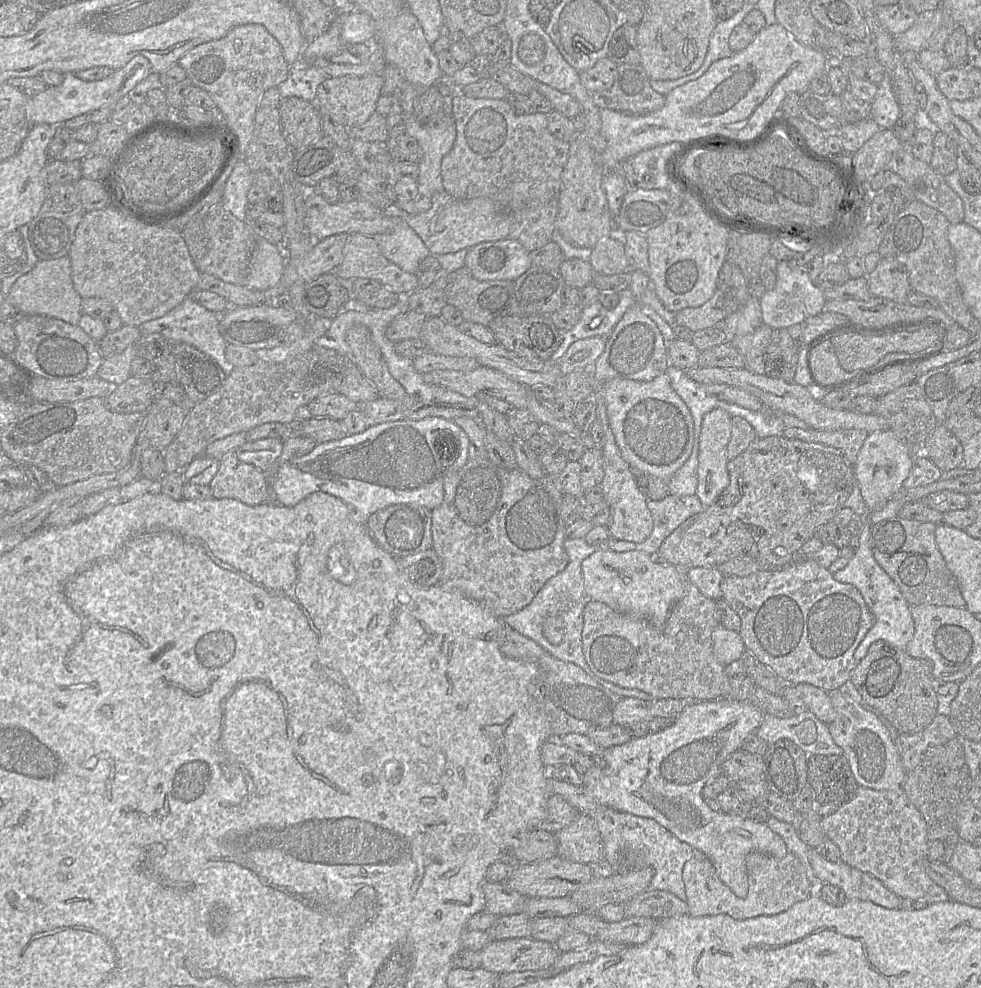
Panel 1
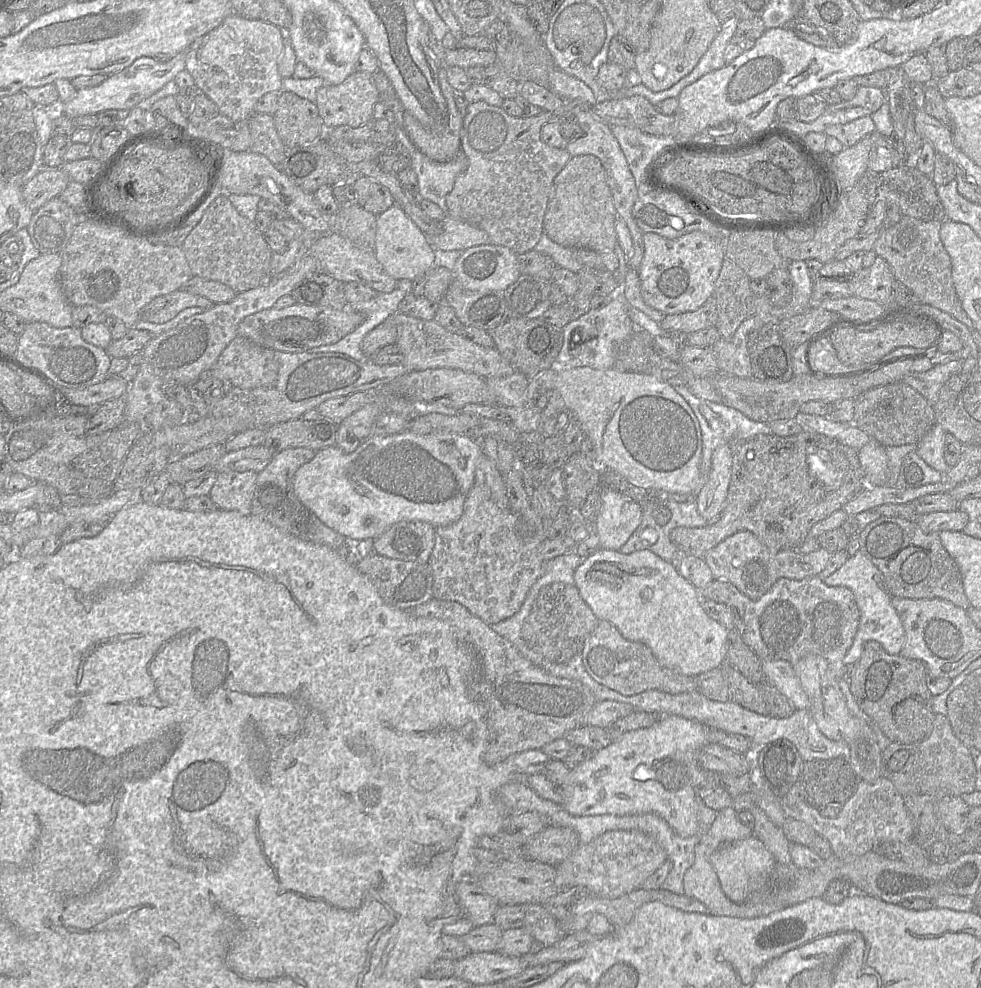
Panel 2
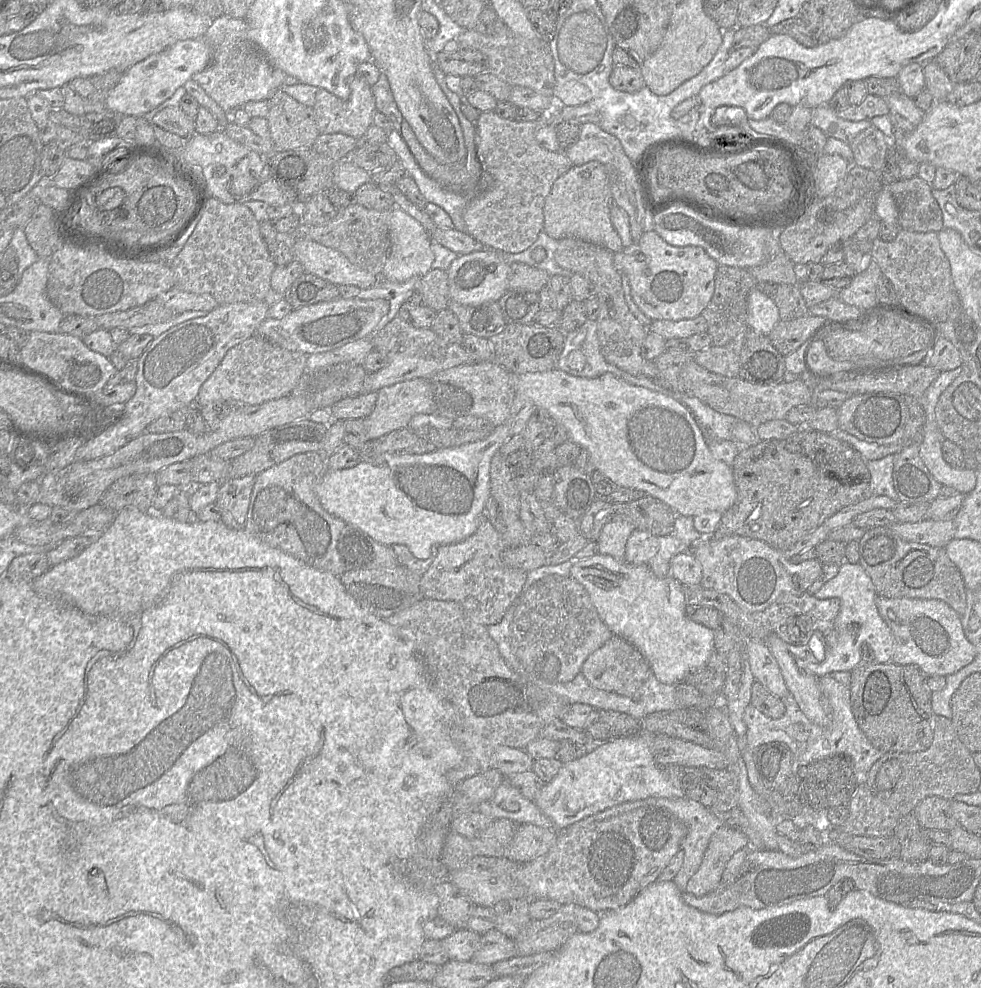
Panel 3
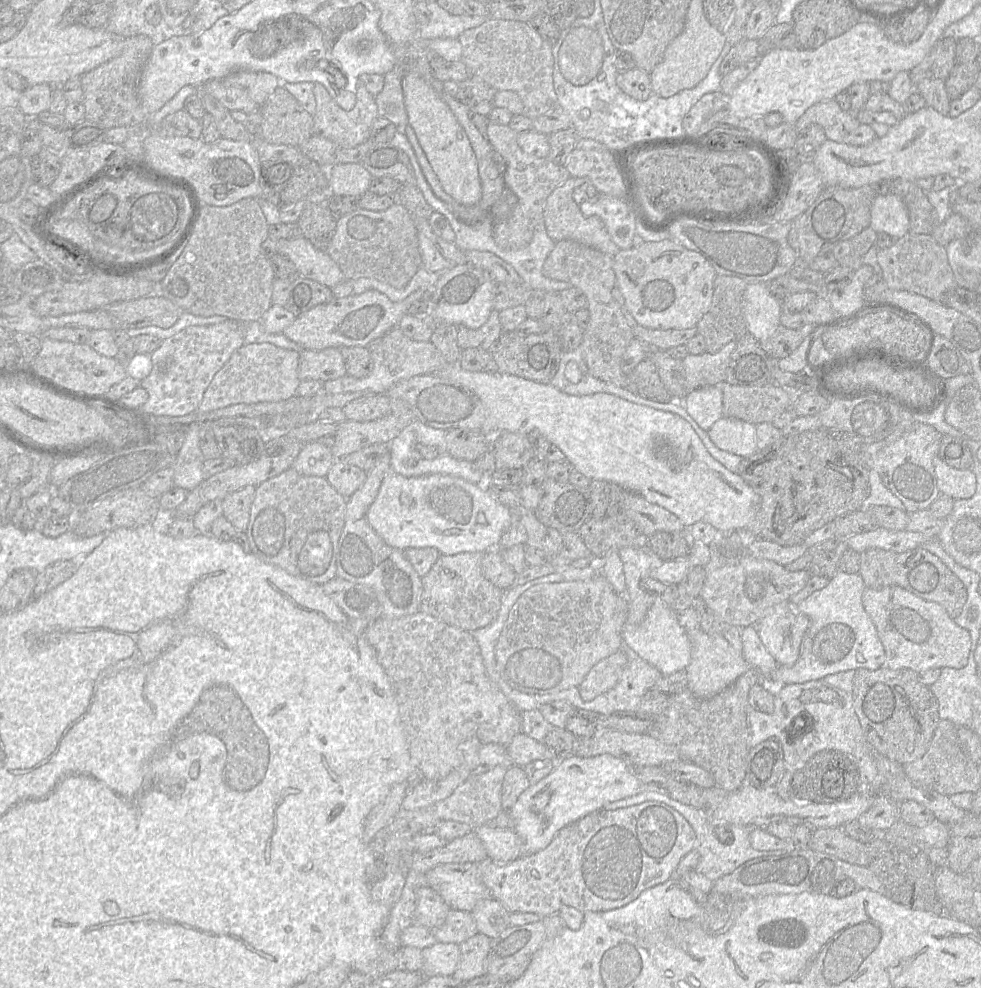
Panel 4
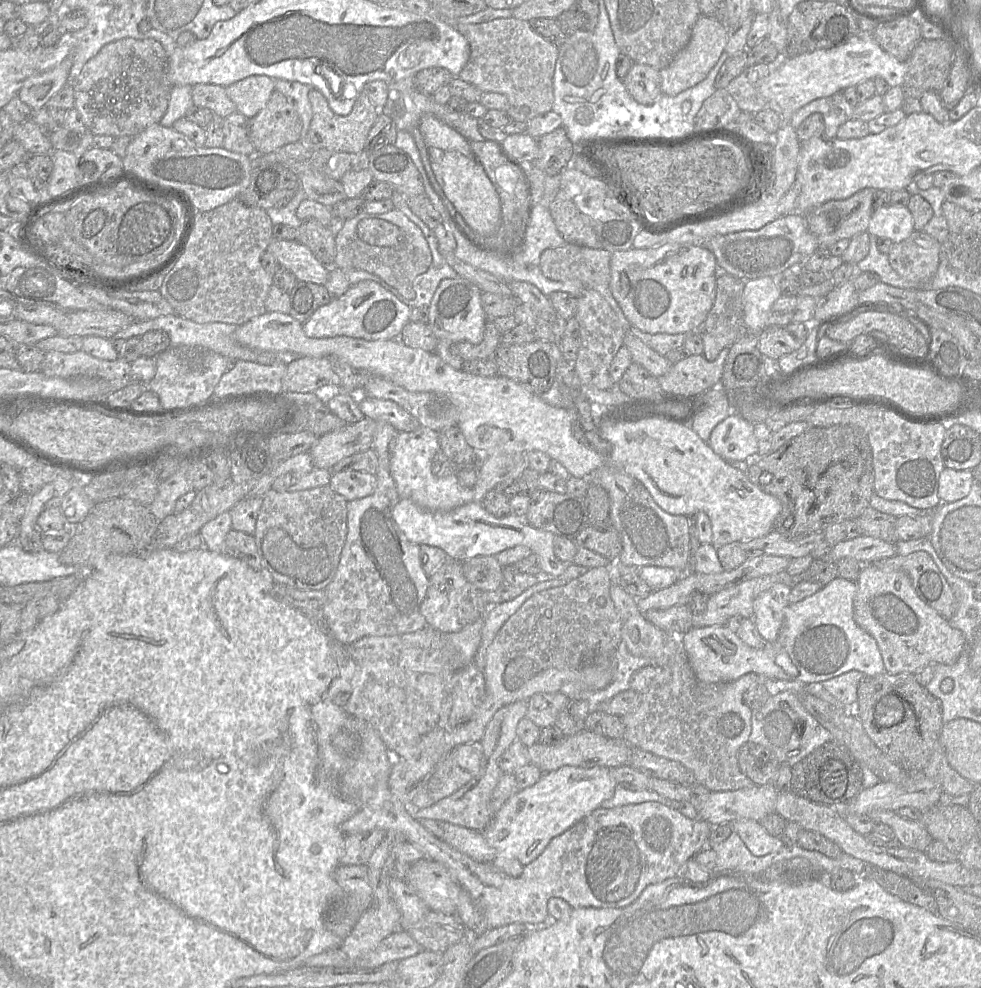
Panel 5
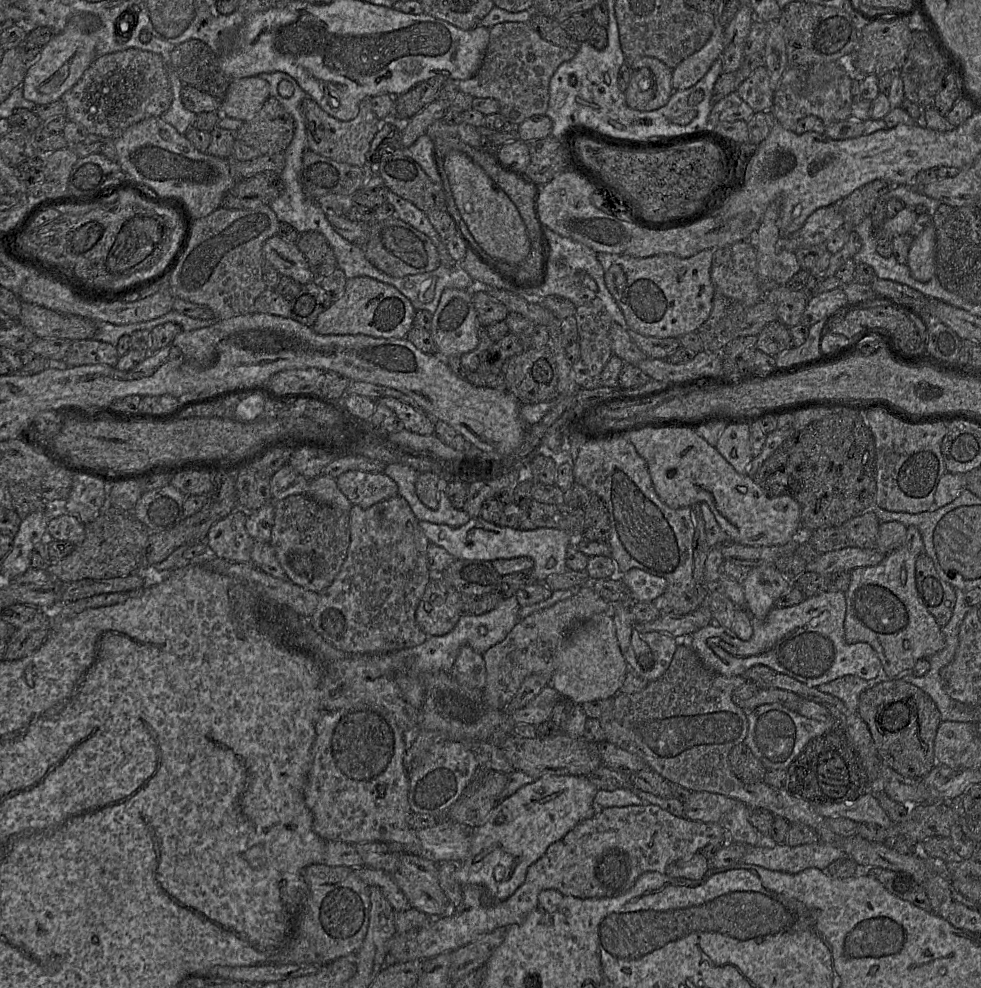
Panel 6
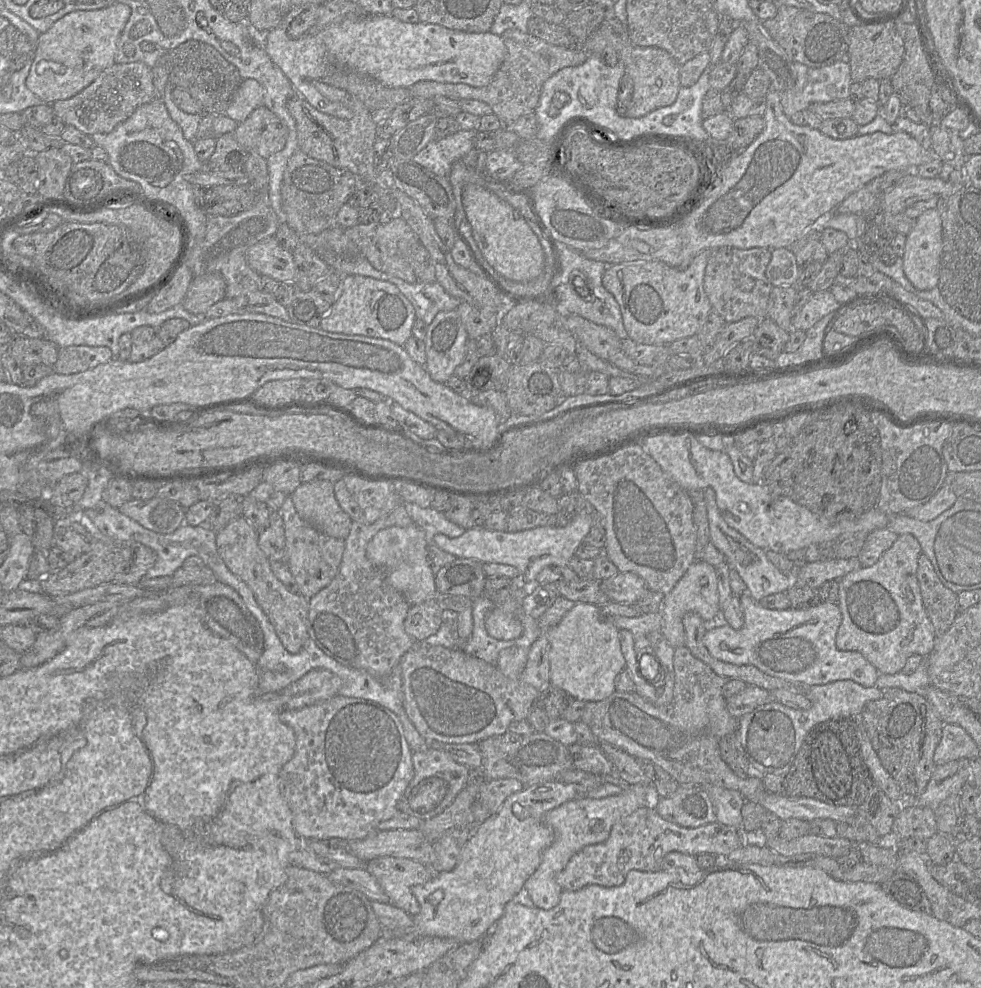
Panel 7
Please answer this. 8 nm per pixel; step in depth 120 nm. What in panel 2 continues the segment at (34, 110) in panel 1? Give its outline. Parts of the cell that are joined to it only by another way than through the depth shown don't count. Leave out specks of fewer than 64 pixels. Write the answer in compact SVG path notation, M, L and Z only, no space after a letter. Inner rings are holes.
M182 51L166 62L154 60L151 57L140 57L129 67L120 72L109 75L100 85L77 90L73 100L67 103L58 103L54 107L56 113L69 118L98 114L106 110L131 110L141 101L150 97L165 84L172 81L175 76L185 69L186 51Z

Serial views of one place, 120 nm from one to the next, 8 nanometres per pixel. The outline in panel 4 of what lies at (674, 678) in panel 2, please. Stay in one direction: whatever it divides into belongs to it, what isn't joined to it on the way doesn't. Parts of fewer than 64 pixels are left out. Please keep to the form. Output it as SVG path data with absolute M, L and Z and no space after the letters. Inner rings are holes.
M619 649L594 665L579 686L581 698L584 701L592 701L598 695L612 689L617 684L626 664L627 656Z

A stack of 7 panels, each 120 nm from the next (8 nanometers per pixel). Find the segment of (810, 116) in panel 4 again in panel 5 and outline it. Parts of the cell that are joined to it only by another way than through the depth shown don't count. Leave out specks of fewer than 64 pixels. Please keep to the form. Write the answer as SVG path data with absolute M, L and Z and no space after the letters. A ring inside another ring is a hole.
M843 91L829 97L816 99L797 110L791 119L796 130L800 124L814 113L820 113L824 119L824 135L835 138L839 127L853 119L853 107L849 104Z

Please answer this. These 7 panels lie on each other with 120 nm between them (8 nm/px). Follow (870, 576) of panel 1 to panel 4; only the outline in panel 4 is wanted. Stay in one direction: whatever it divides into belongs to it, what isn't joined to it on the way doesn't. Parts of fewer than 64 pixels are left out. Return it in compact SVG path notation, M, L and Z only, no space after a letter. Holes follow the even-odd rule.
M838 570L824 588L816 590L794 606L797 612L810 620L798 660L791 667L778 665L768 679L789 685L818 680L847 670L876 670L885 666L884 646L862 602L866 588L860 573L849 574Z

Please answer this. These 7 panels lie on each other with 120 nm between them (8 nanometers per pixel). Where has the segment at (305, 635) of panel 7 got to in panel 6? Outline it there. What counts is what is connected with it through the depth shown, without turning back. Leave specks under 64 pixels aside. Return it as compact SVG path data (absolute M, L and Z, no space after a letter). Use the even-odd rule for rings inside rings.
M236 509L209 529L204 541L214 556L234 563L251 562L254 540L245 528L247 514Z

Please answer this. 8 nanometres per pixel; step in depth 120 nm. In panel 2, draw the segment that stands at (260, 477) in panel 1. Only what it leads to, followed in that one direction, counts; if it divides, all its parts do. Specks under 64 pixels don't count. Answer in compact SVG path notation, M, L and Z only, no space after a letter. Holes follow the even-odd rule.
M255 471L219 473L209 496L219 509L250 515L257 475Z

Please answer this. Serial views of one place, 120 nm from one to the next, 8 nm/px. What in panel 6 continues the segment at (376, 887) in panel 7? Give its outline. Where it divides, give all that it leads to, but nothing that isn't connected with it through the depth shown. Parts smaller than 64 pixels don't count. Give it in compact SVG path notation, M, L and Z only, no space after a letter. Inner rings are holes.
M368 867L353 868L358 877L369 887L377 887L393 907L394 911L411 908L407 898L391 874Z

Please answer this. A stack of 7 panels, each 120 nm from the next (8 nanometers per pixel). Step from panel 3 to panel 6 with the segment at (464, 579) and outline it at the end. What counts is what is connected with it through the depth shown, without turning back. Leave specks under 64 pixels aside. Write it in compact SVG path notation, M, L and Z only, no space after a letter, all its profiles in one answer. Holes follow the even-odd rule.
M432 576L415 612L418 627L427 636L449 633L463 615L463 596L441 576Z

